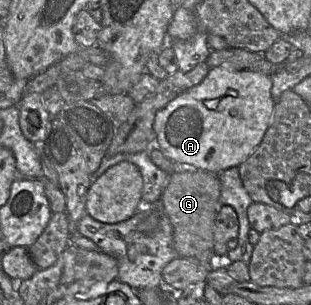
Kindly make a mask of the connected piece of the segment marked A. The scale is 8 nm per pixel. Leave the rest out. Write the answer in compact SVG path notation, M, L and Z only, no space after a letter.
M225 67L209 69L201 83L178 95L156 113L155 147L180 169L199 169L220 173L243 163L261 143L270 125L275 103L271 95L272 78L251 70L233 70Z

